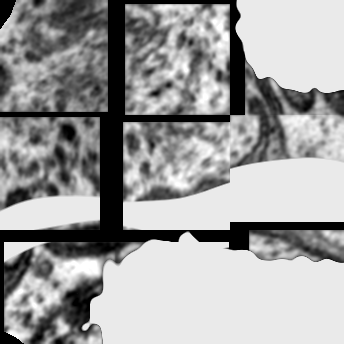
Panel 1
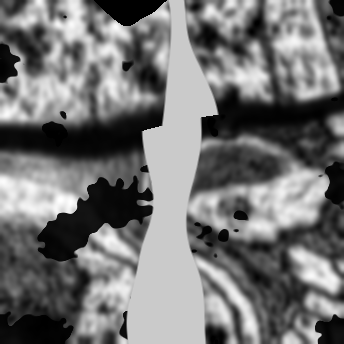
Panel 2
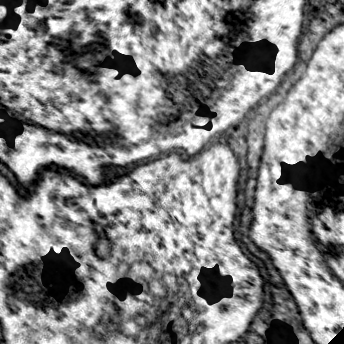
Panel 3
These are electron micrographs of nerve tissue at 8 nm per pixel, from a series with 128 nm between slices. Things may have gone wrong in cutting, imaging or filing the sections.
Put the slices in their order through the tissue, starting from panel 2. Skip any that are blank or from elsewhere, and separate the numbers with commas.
2, 3, 1

